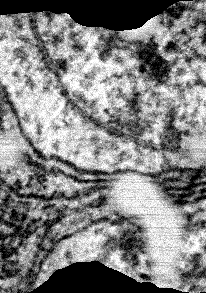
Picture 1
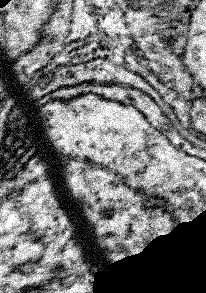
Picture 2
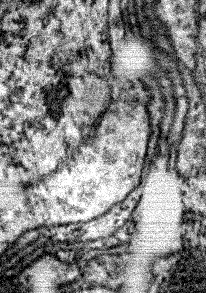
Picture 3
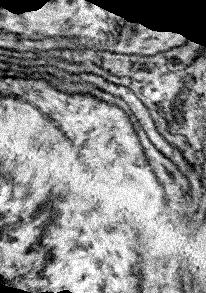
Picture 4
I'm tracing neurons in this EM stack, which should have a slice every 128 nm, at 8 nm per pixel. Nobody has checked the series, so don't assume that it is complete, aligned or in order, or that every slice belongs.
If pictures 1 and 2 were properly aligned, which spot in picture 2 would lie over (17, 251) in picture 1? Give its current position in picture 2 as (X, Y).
(97, 11)

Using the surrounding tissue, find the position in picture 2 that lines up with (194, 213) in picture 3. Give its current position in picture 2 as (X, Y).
(79, 14)

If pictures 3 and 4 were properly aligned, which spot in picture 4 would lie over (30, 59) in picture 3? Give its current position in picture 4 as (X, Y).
(7, 223)

